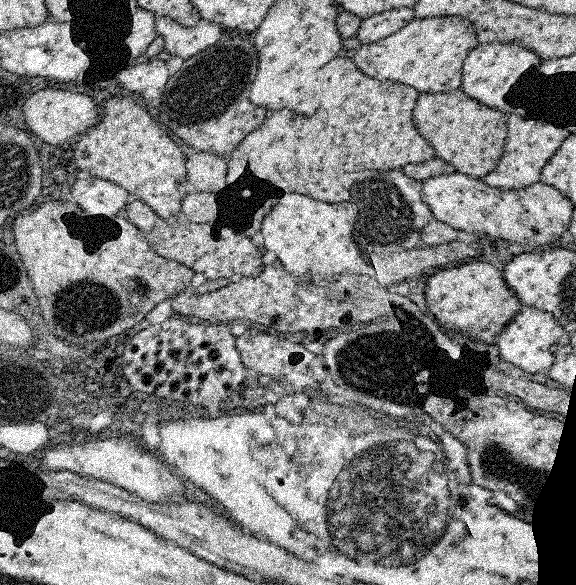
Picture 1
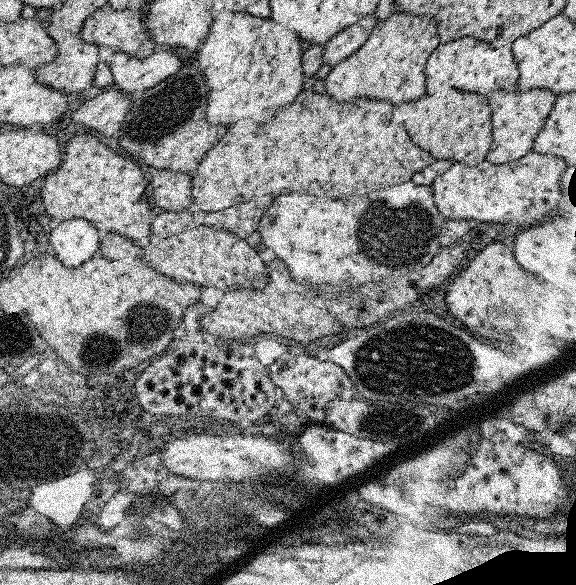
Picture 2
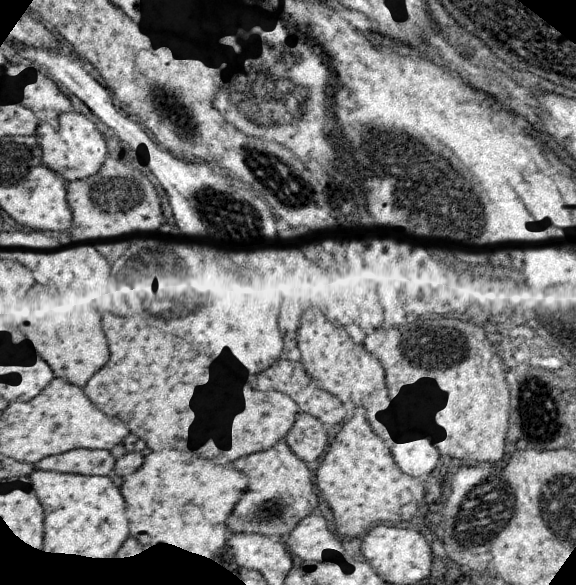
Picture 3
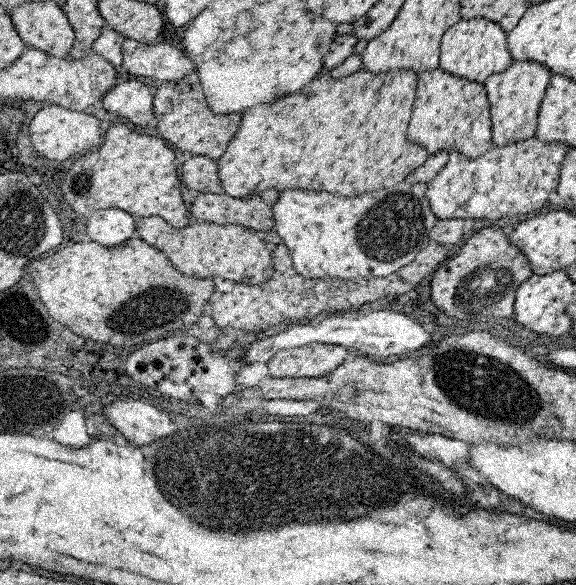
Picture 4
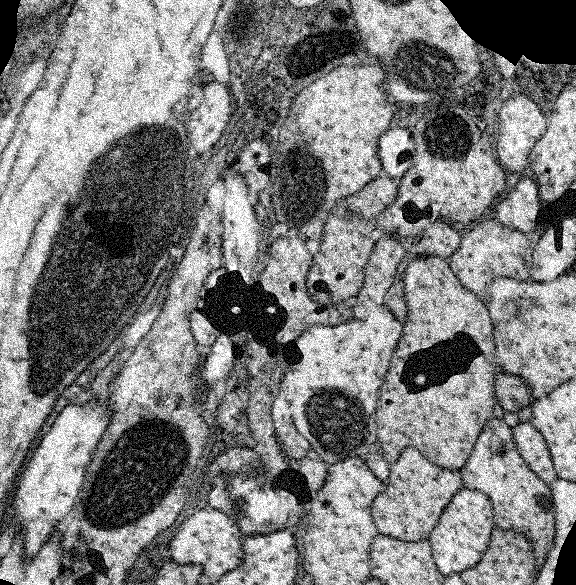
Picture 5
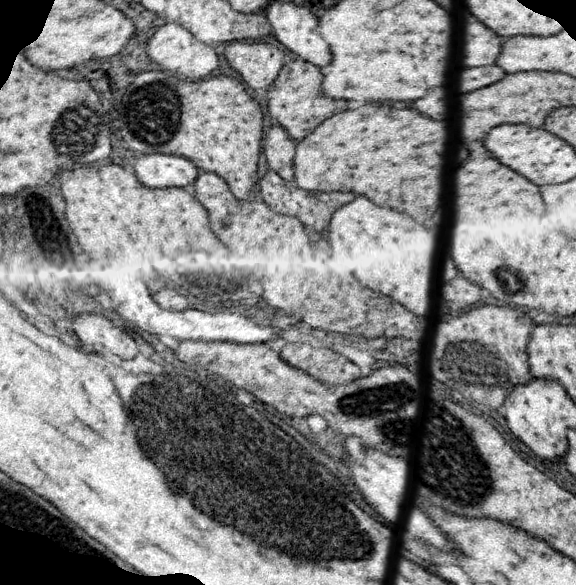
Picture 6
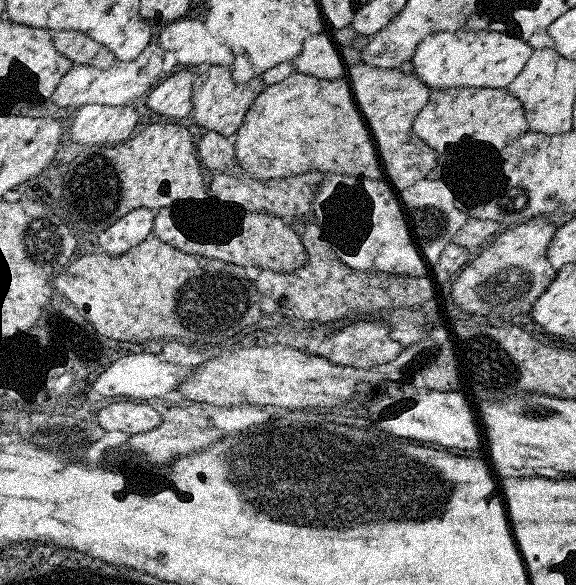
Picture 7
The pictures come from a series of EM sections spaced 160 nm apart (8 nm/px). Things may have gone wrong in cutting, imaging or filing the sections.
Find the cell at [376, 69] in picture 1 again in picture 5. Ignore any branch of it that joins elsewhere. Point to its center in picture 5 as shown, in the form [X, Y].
[522, 502]

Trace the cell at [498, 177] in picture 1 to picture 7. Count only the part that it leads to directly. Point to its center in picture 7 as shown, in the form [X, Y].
[547, 88]

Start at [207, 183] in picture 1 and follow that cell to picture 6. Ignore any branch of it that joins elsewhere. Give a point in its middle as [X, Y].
[280, 151]

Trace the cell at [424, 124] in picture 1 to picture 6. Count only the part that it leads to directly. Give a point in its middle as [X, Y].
[483, 193]

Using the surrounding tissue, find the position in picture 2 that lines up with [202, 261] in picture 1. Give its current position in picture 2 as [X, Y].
[193, 272]

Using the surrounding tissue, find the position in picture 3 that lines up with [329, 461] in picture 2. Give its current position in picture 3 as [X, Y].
[353, 183]

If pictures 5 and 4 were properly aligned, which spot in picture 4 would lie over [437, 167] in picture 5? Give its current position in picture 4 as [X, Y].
[119, 188]

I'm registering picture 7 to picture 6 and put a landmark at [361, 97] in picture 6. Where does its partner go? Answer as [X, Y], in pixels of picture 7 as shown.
[262, 72]

